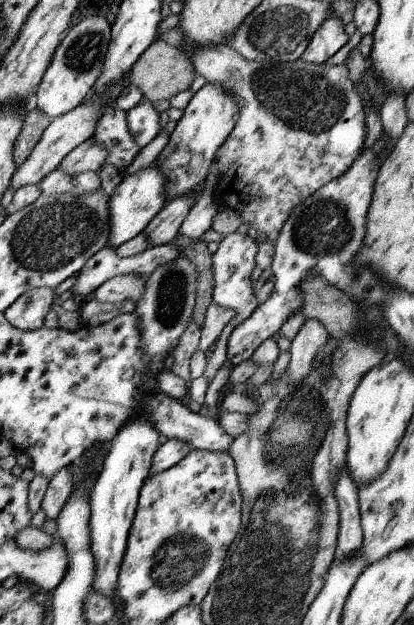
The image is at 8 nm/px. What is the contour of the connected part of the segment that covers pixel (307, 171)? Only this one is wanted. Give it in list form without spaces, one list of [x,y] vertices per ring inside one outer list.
[[[228,44],[198,49],[189,58],[191,58],[197,76],[203,77],[206,80],[206,84],[218,84],[225,93],[234,97],[234,101],[239,107],[240,112],[240,117],[237,119],[233,130],[229,133],[227,140],[217,149],[216,157],[214,158],[218,172],[217,182],[214,184],[214,204],[222,208],[229,207],[235,209],[239,213],[243,224],[249,224],[252,230],[259,233],[263,232],[263,234],[266,234],[267,239],[275,244],[276,238],[279,236],[292,210],[295,207],[299,207],[308,196],[317,192],[322,186],[344,175],[352,167],[357,157],[363,152],[366,135],[364,100],[356,91],[354,83],[349,80],[349,71],[345,62],[333,66],[327,63],[308,63],[301,58],[286,64],[276,63],[275,61],[250,61]]]

